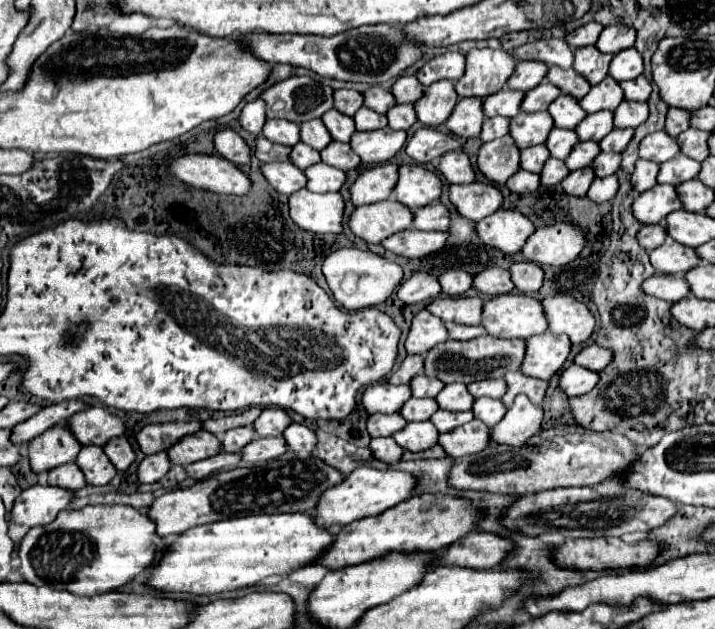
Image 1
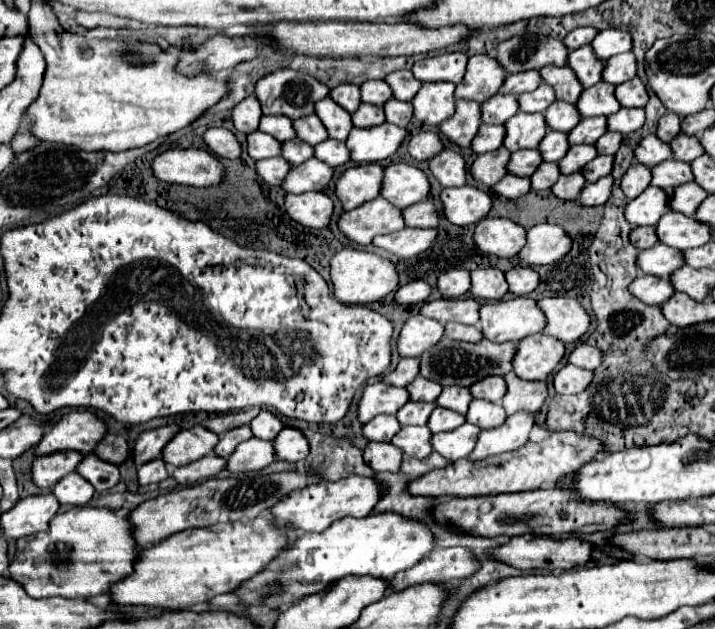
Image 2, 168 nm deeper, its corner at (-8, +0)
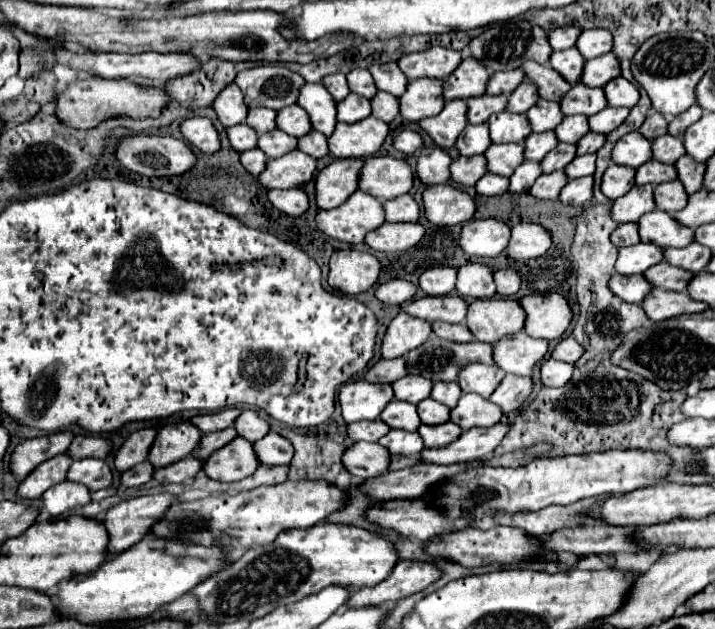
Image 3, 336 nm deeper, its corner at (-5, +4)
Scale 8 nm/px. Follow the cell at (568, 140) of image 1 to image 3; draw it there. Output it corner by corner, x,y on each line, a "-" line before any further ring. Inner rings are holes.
555,131
545,133
531,133
529,139
525,139
525,159
541,161
553,147
557,147
557,135

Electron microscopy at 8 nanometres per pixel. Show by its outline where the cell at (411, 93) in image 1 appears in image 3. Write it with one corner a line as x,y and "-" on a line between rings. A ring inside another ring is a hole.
395,61
391,63
381,63
381,65
373,65
369,67
375,85
379,91
387,91
395,97
401,97
407,89
407,77
403,75
403,71
397,67

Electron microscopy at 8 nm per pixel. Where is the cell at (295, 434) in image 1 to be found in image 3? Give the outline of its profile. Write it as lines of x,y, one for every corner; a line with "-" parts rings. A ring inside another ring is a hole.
269,431
253,447
255,447
261,463
289,465
293,459
293,445
285,437
281,437
277,431

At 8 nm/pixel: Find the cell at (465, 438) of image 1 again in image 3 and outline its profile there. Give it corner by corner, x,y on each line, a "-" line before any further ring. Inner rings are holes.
453,421
443,423
443,425
421,425
419,427
419,435
423,437
425,447
447,447
449,443
457,441
461,437
463,429
457,427

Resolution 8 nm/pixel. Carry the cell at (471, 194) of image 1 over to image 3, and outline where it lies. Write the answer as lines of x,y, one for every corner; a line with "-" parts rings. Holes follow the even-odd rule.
431,185
423,193
425,215
433,225
459,225
475,215
475,199
453,185

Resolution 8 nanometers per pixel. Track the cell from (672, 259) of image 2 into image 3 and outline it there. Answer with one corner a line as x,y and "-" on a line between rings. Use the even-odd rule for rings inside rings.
639,243
633,247
625,247
619,251
619,259
615,263
615,271
623,275
635,275
635,273
645,273
649,267
655,263
661,263
663,249
653,245
653,243

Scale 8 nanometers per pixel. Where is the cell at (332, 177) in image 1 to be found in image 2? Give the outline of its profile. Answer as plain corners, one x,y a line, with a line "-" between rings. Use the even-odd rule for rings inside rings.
308,159
300,165
290,167
284,183
280,185
286,193
306,193
306,191
324,191
332,179
332,167
318,159

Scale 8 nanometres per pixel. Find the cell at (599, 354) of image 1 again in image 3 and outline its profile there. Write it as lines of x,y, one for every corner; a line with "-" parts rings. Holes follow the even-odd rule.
565,337
565,339
555,347
555,351
551,353
551,357
557,359
557,361
565,361
565,363
577,363
579,357
583,355
583,351
585,351
585,349
583,349
573,337

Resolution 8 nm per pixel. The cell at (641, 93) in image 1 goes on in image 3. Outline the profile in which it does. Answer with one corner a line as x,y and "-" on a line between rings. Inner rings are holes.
617,77
603,87
609,107
635,107
639,101
639,89
625,77

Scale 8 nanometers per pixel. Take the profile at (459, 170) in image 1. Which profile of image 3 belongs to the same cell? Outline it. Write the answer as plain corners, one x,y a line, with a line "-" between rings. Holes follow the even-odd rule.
433,145
433,147
423,147
421,155
417,159
417,175
425,185
439,185
439,183
449,183
451,179
451,157
445,149

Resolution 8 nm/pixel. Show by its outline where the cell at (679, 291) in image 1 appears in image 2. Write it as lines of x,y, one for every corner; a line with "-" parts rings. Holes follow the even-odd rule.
638,275
628,289
636,299
648,305
662,305
664,301
668,301
670,295
674,295
670,279
654,275

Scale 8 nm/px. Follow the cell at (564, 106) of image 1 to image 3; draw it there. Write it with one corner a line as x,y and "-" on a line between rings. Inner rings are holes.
539,99
537,105
533,105
527,111
527,119
535,133
543,133
543,131
557,127
563,121
563,117
565,115
561,113
559,103
549,103
547,99

